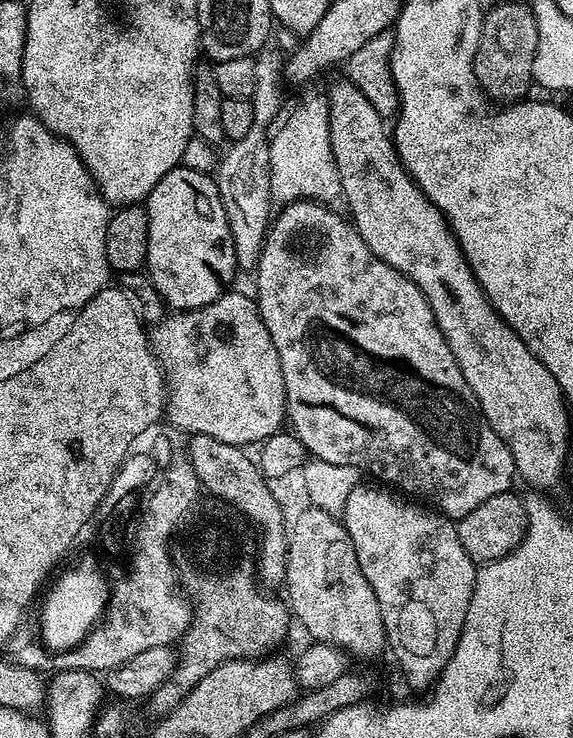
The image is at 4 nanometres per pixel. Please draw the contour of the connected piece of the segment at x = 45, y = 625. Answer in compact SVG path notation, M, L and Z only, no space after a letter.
M90 552L68 569L52 586L40 612L40 638L43 647L52 653L76 648L101 619L107 607L109 595L102 588L102 572L99 559Z

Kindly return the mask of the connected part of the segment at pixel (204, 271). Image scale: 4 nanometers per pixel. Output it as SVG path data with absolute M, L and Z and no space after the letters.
M186 167L175 168L154 186L149 194L148 209L148 259L147 275L160 292L165 305L172 310L191 310L214 302L229 287L238 275L234 242L231 240L230 226L227 225L226 210L223 209L219 188L211 175L195 172Z

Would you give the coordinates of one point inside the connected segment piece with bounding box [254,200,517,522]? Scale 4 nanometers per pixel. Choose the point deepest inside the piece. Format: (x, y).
(369, 380)

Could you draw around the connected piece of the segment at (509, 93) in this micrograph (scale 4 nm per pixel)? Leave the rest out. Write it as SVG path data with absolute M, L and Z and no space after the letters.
M527 3L496 4L484 14L484 25L480 31L478 50L474 54L474 74L487 94L489 101L500 106L511 106L529 95L528 87L533 87L532 71L534 70L534 54L538 50L538 22L536 14Z

